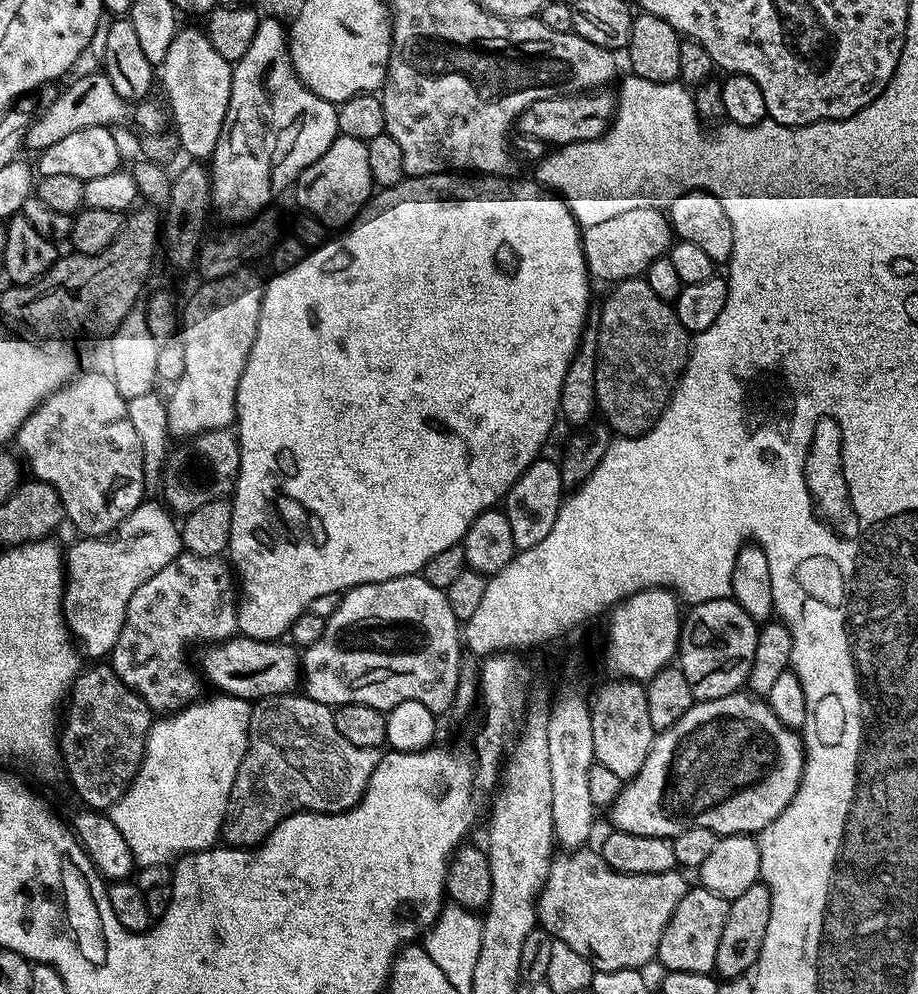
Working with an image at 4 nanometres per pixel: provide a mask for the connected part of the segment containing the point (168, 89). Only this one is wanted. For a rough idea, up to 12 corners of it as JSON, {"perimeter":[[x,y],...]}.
{"perimeter":[[181,27],[158,66],[182,151],[211,161],[232,64]]}

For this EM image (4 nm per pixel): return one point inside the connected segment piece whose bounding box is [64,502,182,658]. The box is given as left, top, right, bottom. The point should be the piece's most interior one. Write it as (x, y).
(102, 572)

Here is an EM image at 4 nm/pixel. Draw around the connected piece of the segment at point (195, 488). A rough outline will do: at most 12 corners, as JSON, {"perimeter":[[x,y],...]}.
{"perimeter":[[235,431],[177,444],[163,503],[187,514],[225,499],[240,469]]}

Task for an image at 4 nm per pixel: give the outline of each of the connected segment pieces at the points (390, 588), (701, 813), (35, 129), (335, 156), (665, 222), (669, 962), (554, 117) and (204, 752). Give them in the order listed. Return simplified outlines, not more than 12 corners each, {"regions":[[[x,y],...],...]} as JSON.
{"regions":[[[420,574],[341,595],[303,649],[329,706],[448,712],[462,621]],[[747,691],[657,731],[617,832],[759,834],[804,741]],[[103,71],[78,77],[28,127],[39,154],[90,126],[127,118]],[[337,135],[294,181],[323,224],[357,219],[374,192],[365,141]],[[659,208],[584,228],[596,280],[643,277],[674,243]],[[689,887],[662,934],[668,972],[711,973],[729,901]],[[608,90],[551,96],[519,118],[547,146],[577,144],[611,128]],[[252,704],[164,714],[112,805],[142,869],[221,839]]]}

